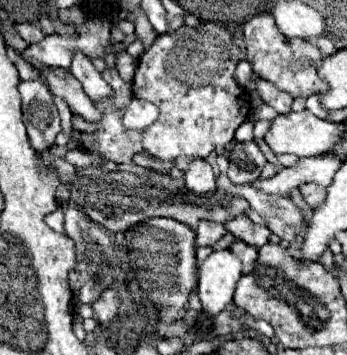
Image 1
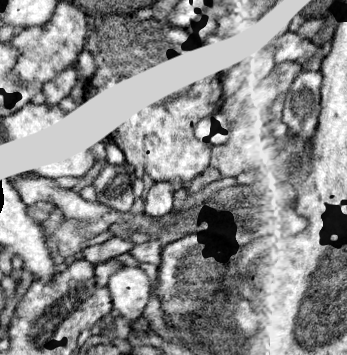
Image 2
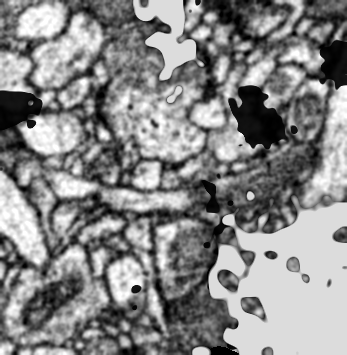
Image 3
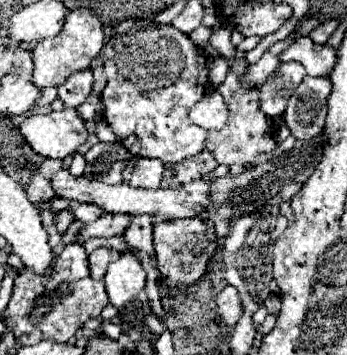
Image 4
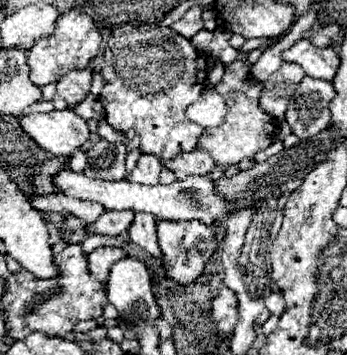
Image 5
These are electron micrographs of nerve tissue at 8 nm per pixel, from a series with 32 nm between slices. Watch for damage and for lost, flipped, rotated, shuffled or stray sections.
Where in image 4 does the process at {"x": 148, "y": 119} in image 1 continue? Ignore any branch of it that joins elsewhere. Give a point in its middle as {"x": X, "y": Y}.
{"x": 211, "y": 113}

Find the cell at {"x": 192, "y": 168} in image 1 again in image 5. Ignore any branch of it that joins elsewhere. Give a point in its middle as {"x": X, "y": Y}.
{"x": 149, "y": 166}

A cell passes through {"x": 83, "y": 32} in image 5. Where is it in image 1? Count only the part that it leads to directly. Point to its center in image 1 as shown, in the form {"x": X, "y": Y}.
{"x": 291, "y": 64}

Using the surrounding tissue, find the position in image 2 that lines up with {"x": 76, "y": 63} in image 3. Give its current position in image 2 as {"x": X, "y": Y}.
{"x": 61, "y": 53}

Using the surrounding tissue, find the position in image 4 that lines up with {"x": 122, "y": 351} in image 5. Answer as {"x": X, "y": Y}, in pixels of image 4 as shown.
{"x": 118, "y": 348}

